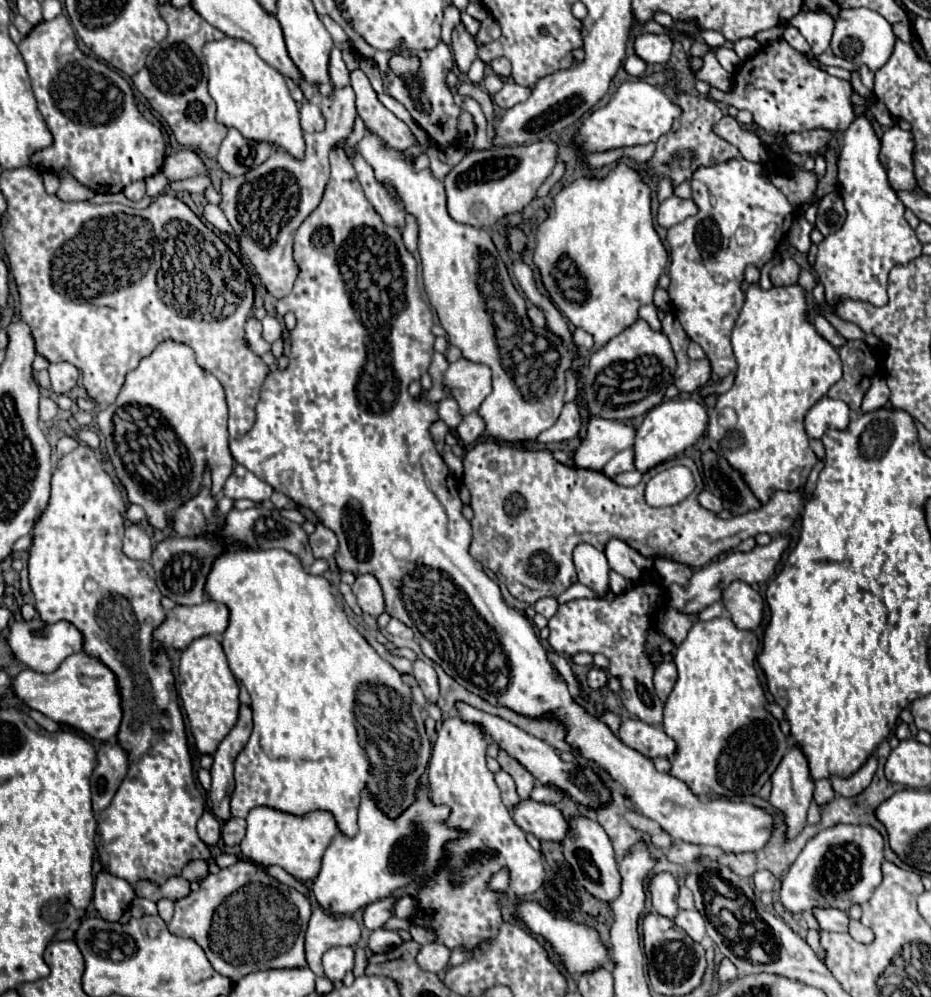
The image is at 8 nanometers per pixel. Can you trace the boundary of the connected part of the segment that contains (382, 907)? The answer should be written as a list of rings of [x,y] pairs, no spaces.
[[[383,898],[383,900],[369,904],[363,912],[365,928],[369,928],[369,930],[383,928],[385,922],[391,918],[391,910],[393,910],[393,898]]]

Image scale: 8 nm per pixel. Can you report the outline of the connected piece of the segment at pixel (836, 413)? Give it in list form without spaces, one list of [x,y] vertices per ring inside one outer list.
[[[829,396],[821,398],[805,416],[805,430],[809,438],[821,438],[827,428],[847,428],[849,406],[843,400],[833,400]]]

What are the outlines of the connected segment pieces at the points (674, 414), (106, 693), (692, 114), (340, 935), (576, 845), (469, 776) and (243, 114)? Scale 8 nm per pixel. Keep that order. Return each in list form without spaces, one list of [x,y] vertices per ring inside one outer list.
[[[663,400],[659,406],[647,412],[643,422],[635,430],[635,468],[639,472],[647,472],[653,466],[677,458],[685,452],[685,448],[693,446],[707,428],[707,410],[701,402],[695,400]]]
[[[85,652],[71,654],[51,674],[23,670],[19,676],[13,678],[13,686],[15,686],[15,694],[21,700],[25,700],[31,708],[43,712],[55,722],[69,724],[95,740],[107,742],[113,740],[119,732],[119,724],[123,718],[119,686],[115,674],[95,656],[89,656]]]
[[[681,94],[681,96],[675,96],[675,102],[683,108],[683,114],[673,122],[673,128],[657,140],[657,152],[651,158],[649,168],[659,178],[671,176],[677,186],[685,180],[691,180],[691,174],[695,172],[695,168],[737,158],[739,150],[713,132],[713,124],[717,122],[717,104],[711,98]]]
[[[315,908],[309,920],[309,928],[305,934],[305,952],[307,952],[307,966],[317,974],[323,976],[321,956],[333,946],[357,946],[361,938],[359,924],[353,916],[339,914],[331,916],[323,908]]]
[[[583,816],[569,818],[569,824],[571,824],[571,832],[563,840],[565,860],[571,864],[575,878],[581,882],[585,890],[597,900],[609,904],[611,900],[615,900],[615,896],[619,896],[619,888],[621,888],[621,876],[617,870],[615,852],[611,854],[611,840],[605,834],[605,830],[589,818],[583,818]]]
[[[459,716],[443,720],[441,730],[437,732],[437,742],[433,746],[433,754],[431,754],[431,762],[429,762],[429,786],[433,790],[433,802],[447,804],[453,810],[447,824],[453,828],[467,830],[469,834],[449,846],[449,860],[445,862],[445,868],[439,870],[435,878],[427,880],[423,884],[423,888],[419,890],[417,900],[419,900],[421,914],[423,914],[421,924],[435,930],[439,936],[437,942],[445,944],[447,948],[453,950],[457,946],[465,946],[473,952],[479,942],[493,938],[499,932],[499,926],[503,922],[499,906],[497,906],[497,902],[503,896],[493,896],[493,892],[487,890],[489,876],[493,872],[497,872],[499,868],[507,866],[511,872],[511,894],[515,894],[515,896],[533,894],[545,880],[543,856],[527,844],[525,832],[513,822],[509,810],[501,802],[501,792],[495,782],[495,776],[487,768],[487,734],[479,724],[465,722]]]
[[[225,36],[203,46],[209,66],[209,94],[217,104],[217,120],[227,128],[237,128],[245,138],[283,146],[291,156],[303,158],[305,140],[299,124],[299,110],[289,94],[285,78],[259,58],[255,48],[239,38]]]

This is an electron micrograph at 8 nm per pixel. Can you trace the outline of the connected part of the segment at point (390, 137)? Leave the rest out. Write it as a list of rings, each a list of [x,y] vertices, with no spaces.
[[[357,68],[355,72],[351,72],[351,86],[357,94],[357,114],[365,122],[367,130],[375,132],[395,150],[409,150],[417,144],[411,128],[379,102],[377,92],[371,88],[369,78],[363,70]]]

